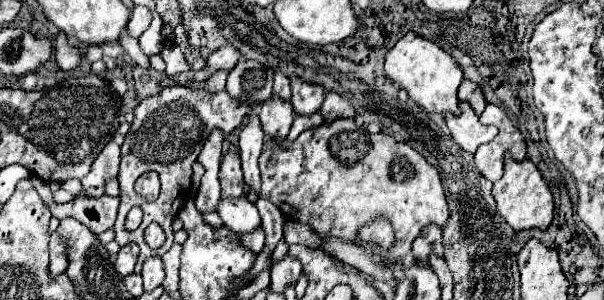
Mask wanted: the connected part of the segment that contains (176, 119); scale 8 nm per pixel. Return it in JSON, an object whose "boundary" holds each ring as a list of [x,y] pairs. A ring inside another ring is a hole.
{"boundary":[[[168,86],[162,92],[158,92],[156,96],[150,96],[136,106],[132,128],[126,134],[126,140],[122,144],[122,162],[120,162],[120,172],[118,172],[120,210],[118,210],[118,218],[116,218],[116,224],[114,224],[116,242],[120,246],[124,246],[128,242],[136,242],[140,246],[140,256],[138,256],[138,264],[136,264],[134,272],[140,272],[144,260],[154,256],[154,250],[150,250],[144,244],[144,228],[150,222],[160,224],[164,234],[166,234],[166,242],[158,250],[158,256],[162,256],[164,252],[170,250],[172,238],[174,238],[172,236],[172,220],[180,212],[180,208],[184,206],[184,202],[190,194],[192,164],[196,162],[204,142],[208,140],[208,136],[212,134],[214,128],[220,128],[224,134],[228,134],[242,124],[244,116],[250,112],[250,108],[246,104],[248,104],[246,100],[232,98],[226,90],[208,92],[206,88]],[[150,170],[158,172],[158,176],[160,176],[160,184],[162,184],[160,196],[154,204],[134,204],[134,198],[132,198],[134,182],[136,182],[138,176],[142,176],[144,172],[150,172]],[[132,206],[142,206],[144,220],[142,220],[138,230],[128,232],[124,228],[124,220],[126,220],[126,214]],[[126,234],[128,234],[128,238],[126,238]]]}

